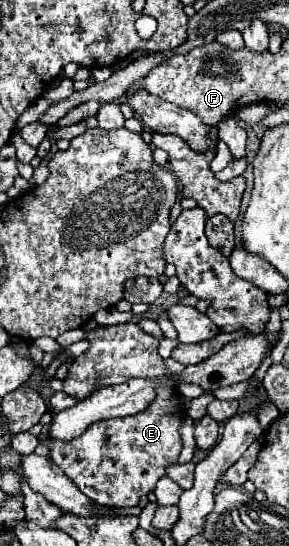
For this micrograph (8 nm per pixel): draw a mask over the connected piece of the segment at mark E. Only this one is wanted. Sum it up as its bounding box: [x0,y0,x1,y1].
[50,390,182,506]

